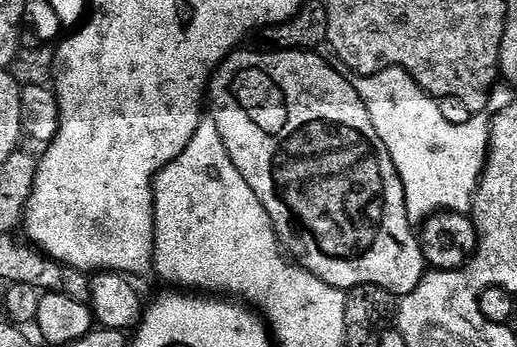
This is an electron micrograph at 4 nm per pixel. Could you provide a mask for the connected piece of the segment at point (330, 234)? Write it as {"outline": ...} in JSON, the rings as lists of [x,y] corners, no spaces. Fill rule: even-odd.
{"outline":[[[277,51],[242,52],[231,53],[213,74],[212,88],[208,93],[208,113],[216,123],[216,131],[220,131],[220,139],[224,139],[224,147],[228,151],[236,171],[240,171],[240,175],[244,175],[248,187],[252,187],[252,191],[256,191],[256,199],[260,199],[264,211],[267,212],[274,233],[278,236],[279,245],[303,269],[316,275],[316,279],[324,279],[324,283],[337,289],[349,291],[361,285],[371,285],[393,293],[398,299],[407,297],[412,291],[416,291],[416,287],[428,272],[428,266],[416,236],[415,226],[406,213],[402,180],[388,155],[388,147],[384,147],[380,135],[376,135],[376,127],[372,127],[368,107],[364,107],[356,87],[352,87],[350,78],[340,75],[340,71],[332,68],[321,55],[314,51],[301,53],[296,51],[284,51],[283,53]]]}

